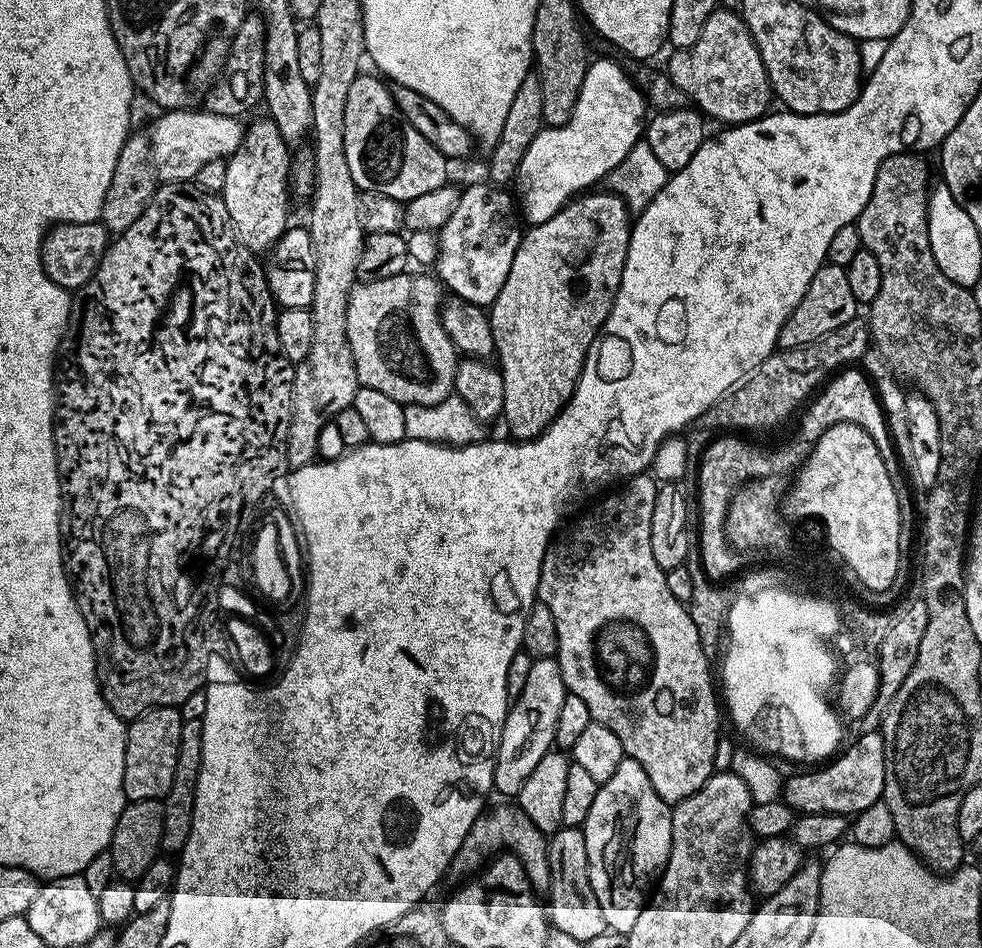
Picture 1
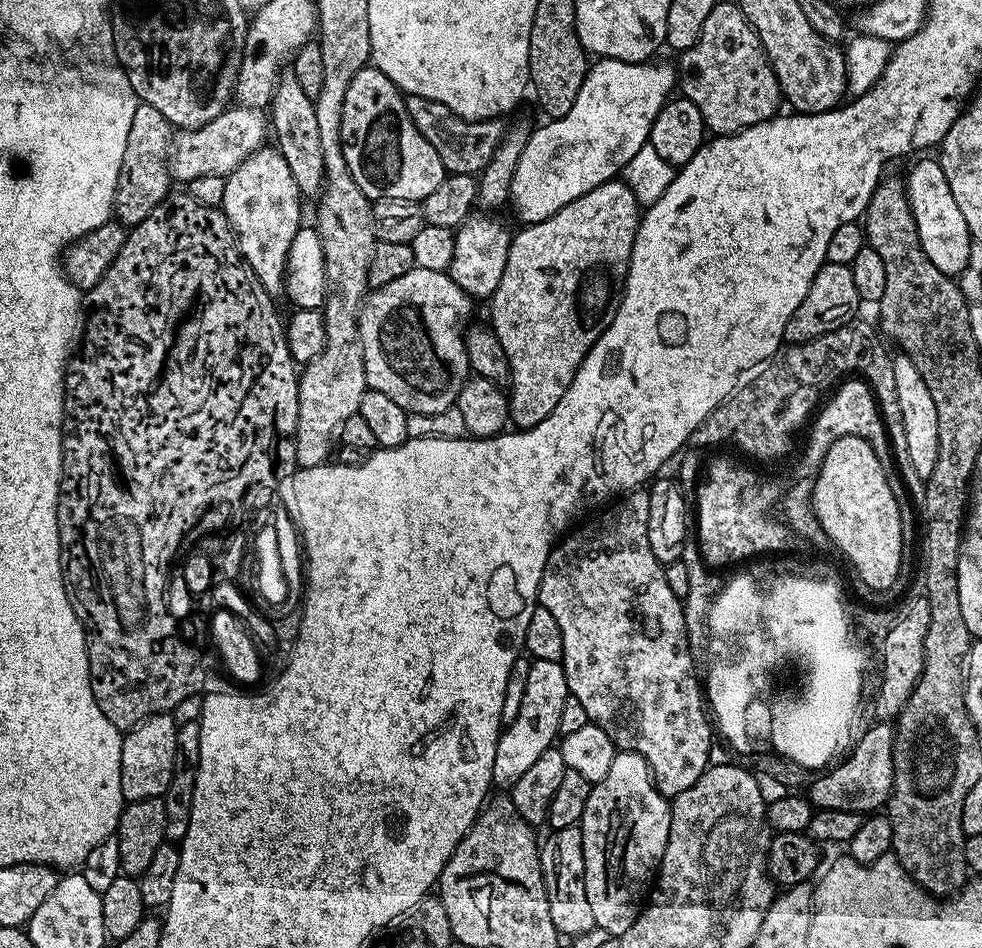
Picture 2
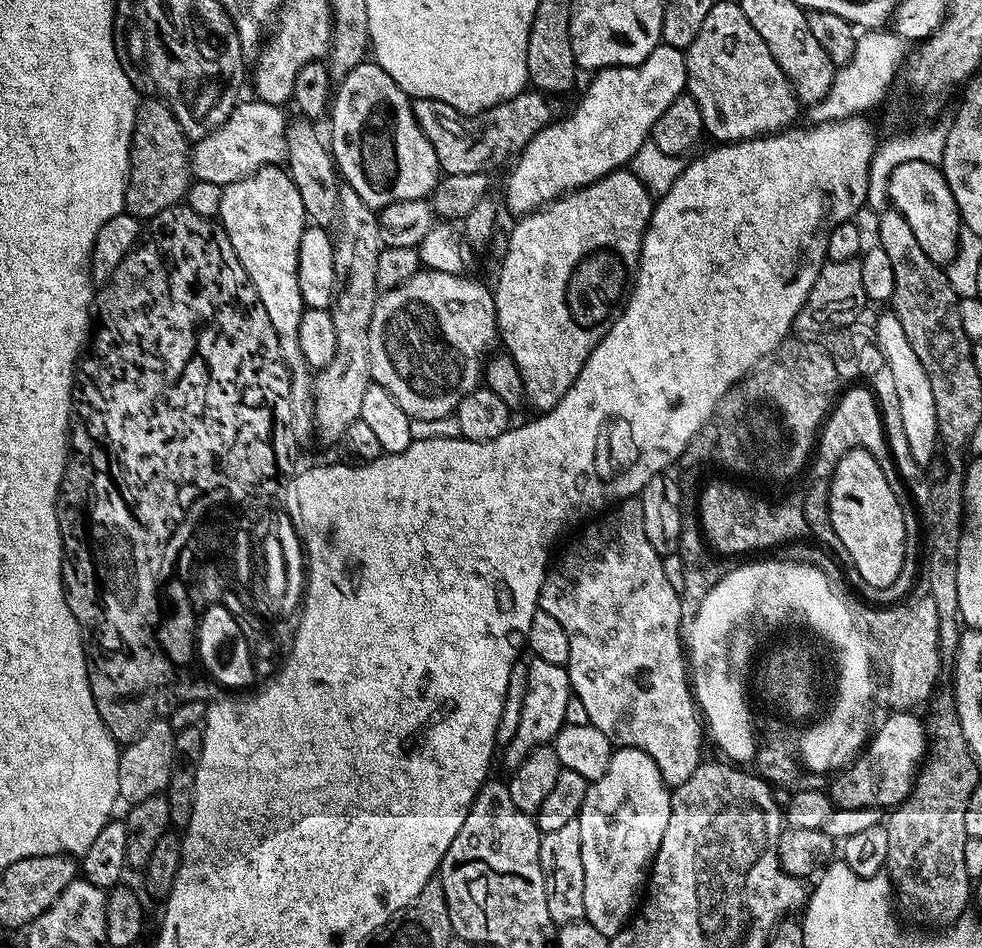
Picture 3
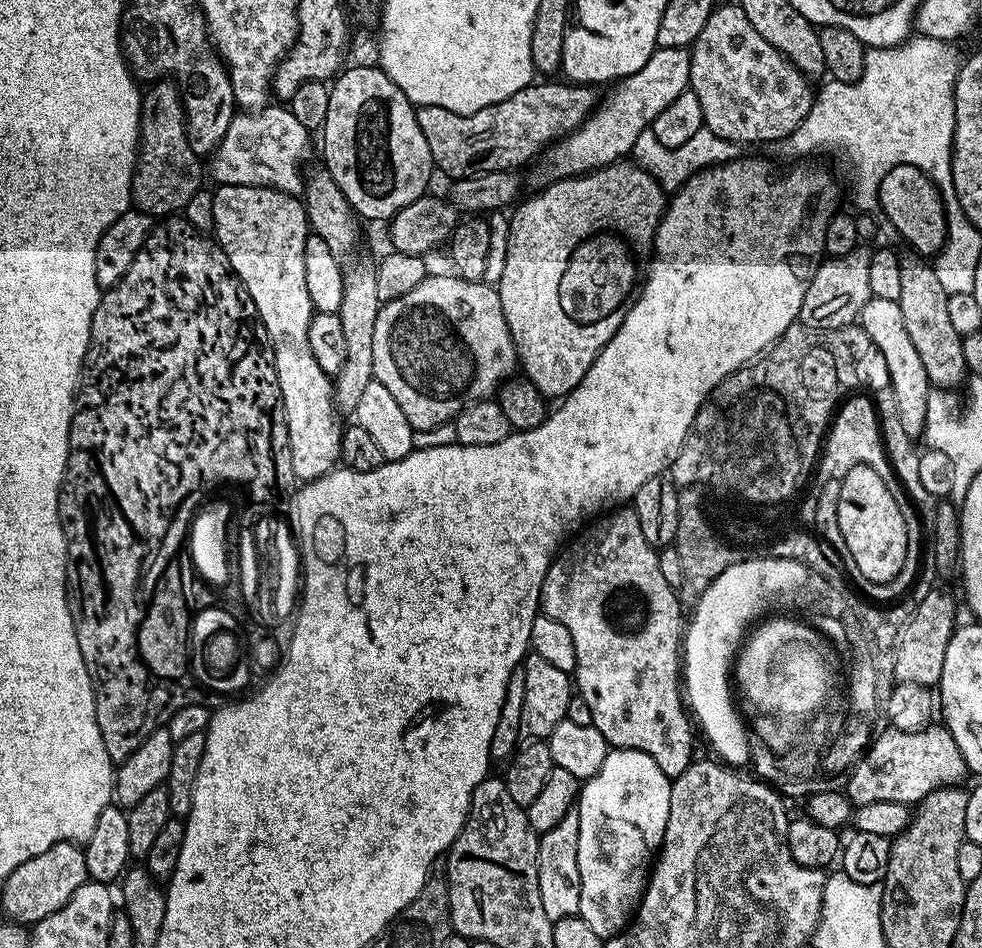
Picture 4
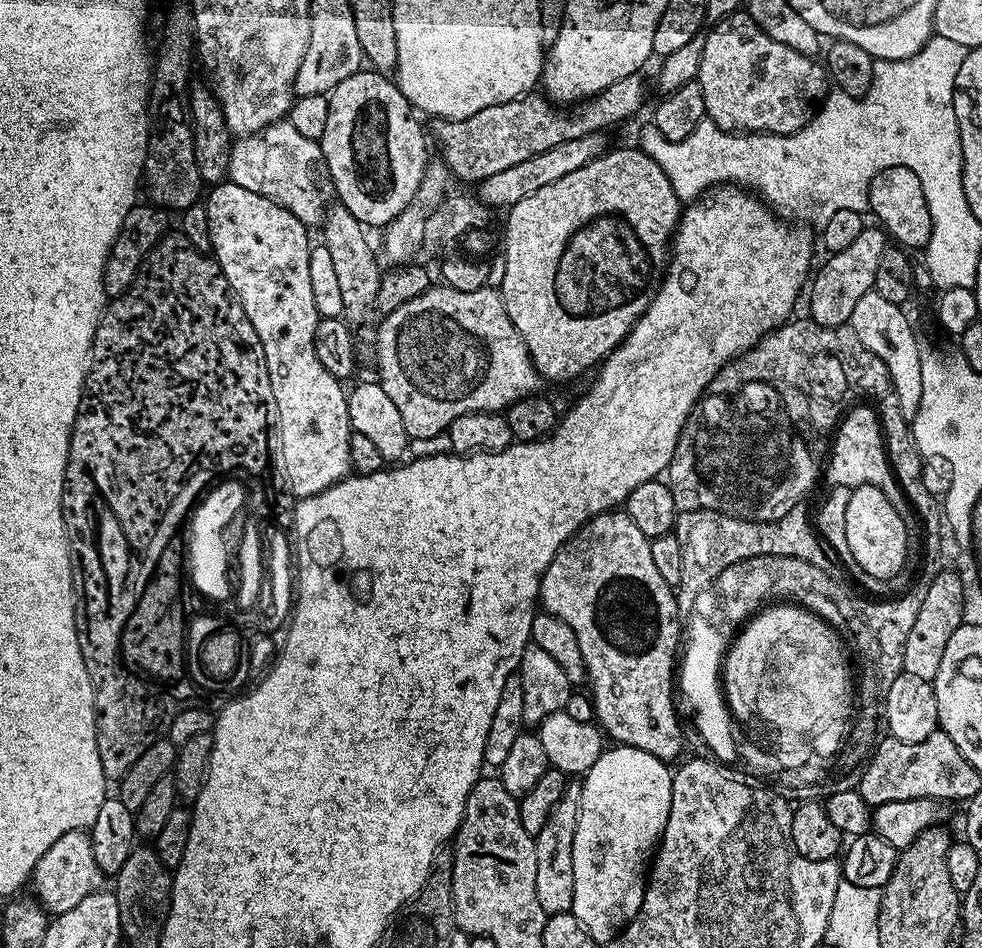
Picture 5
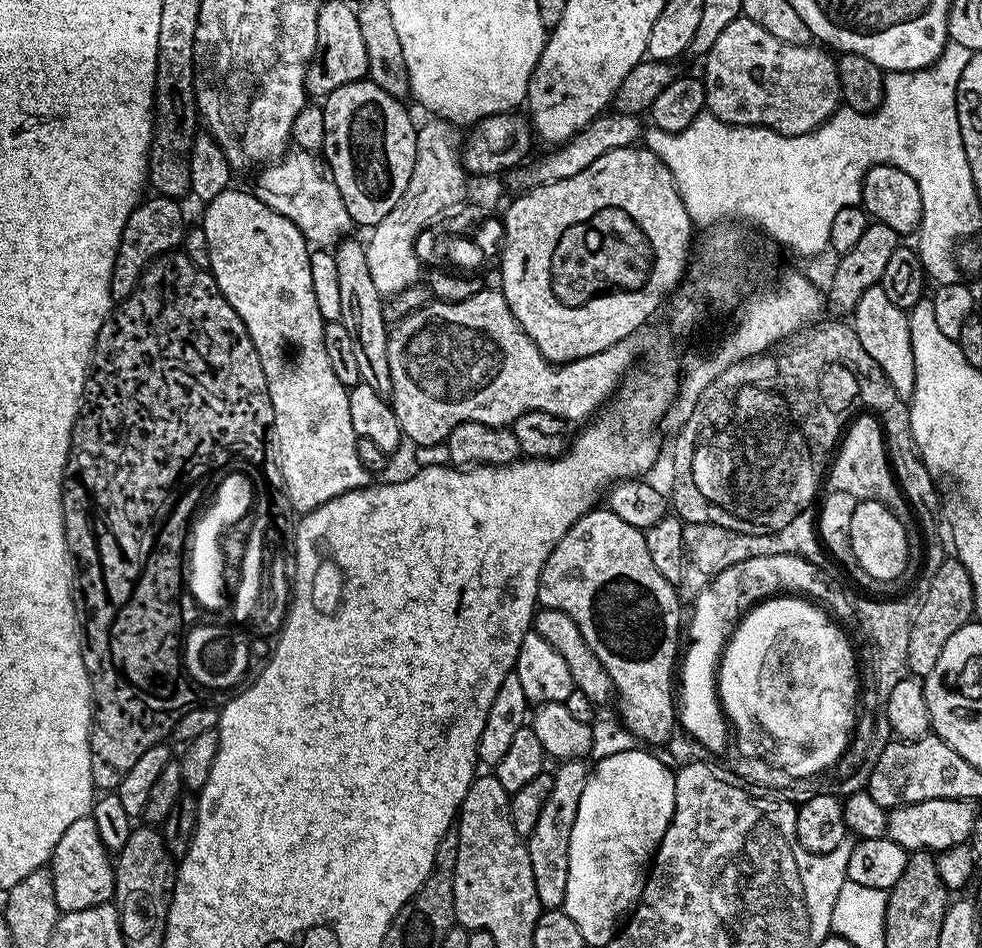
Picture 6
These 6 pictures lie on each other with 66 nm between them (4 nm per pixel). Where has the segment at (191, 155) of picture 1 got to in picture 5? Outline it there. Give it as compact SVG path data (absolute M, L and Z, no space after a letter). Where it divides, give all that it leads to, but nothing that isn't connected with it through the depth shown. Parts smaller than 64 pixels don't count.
M285 118L268 124L263 131L254 135L239 137L230 150L231 160L227 177L232 184L278 202L302 221L305 227L314 228L314 225L317 227L323 221L326 201L329 201L332 196L332 187L329 168L326 166L319 141L303 137L295 129L294 124Z

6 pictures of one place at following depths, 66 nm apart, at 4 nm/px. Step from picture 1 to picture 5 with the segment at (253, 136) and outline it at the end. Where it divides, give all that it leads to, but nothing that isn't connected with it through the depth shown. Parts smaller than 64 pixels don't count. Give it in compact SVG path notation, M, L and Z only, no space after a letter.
M221 182L209 192L212 193L208 200L206 196L206 207L210 218L210 252L262 340L270 383L278 404L279 459L293 495L296 498L313 496L349 475L353 431L348 420L348 397L345 389L340 389L343 388L341 381L336 380L334 374L329 374L326 366L318 362L318 354L314 354L314 330L321 317L316 313L314 293L310 287L309 229L289 209L242 186Z

